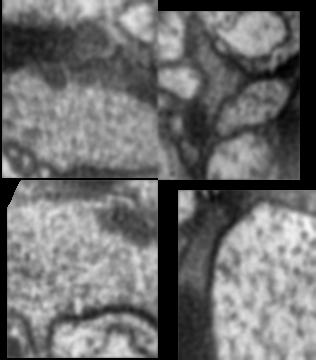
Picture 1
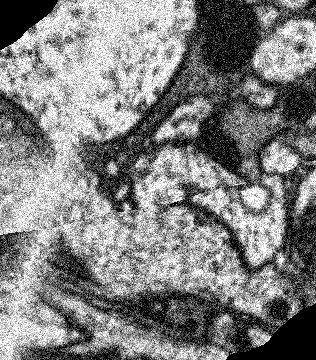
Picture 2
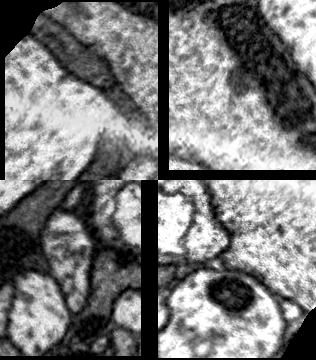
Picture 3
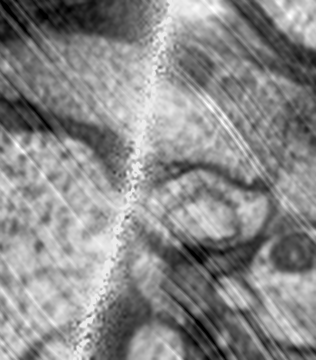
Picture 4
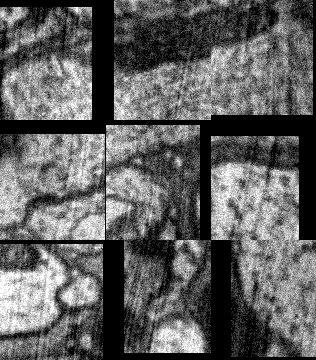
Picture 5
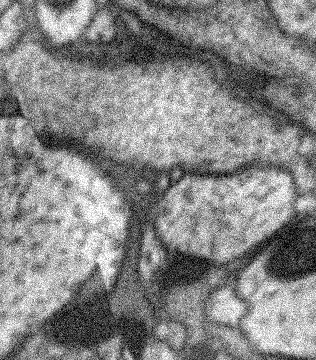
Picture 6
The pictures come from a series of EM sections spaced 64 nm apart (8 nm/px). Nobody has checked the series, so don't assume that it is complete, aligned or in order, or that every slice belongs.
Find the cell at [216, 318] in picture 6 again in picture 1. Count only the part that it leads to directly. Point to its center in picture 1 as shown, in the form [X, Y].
[181, 82]

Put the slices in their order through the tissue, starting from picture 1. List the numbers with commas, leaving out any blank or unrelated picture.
1, 3, 4, 5, 2, 6

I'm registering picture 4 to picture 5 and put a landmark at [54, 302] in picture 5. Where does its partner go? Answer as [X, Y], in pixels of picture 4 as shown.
[255, 309]

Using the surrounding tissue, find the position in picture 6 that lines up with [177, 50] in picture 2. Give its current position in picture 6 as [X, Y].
[79, 271]

